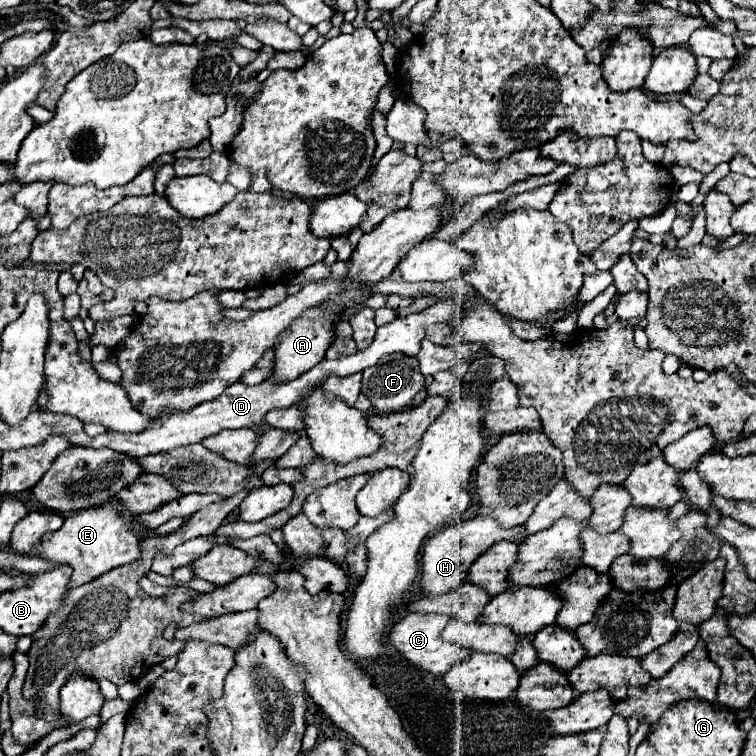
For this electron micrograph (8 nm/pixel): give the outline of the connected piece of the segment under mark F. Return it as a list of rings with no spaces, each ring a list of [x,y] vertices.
[[[392,354],[392,358],[384,358],[380,366],[366,368],[362,378],[362,392],[382,414],[404,410],[410,404],[410,400],[416,396],[416,392],[420,392],[422,388],[424,388],[424,376],[420,372],[418,360],[414,356],[404,356],[404,354]]]

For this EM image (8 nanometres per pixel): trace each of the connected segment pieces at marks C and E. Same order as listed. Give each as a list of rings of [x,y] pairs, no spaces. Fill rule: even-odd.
[[[408,614],[392,626],[392,630],[388,634],[388,644],[394,646],[398,650],[398,654],[404,656],[412,666],[416,666],[424,672],[442,676],[444,672],[450,670],[450,666],[454,662],[460,662],[464,656],[470,654],[466,650],[460,650],[456,644],[446,644],[440,640],[440,632],[448,624],[448,620],[450,620],[450,616],[442,616],[442,614]]]
[[[88,508],[70,514],[60,530],[46,534],[42,542],[32,548],[30,556],[40,556],[56,564],[72,566],[72,588],[76,588],[120,564],[134,562],[140,556],[140,548],[136,534],[122,522],[114,508]]]

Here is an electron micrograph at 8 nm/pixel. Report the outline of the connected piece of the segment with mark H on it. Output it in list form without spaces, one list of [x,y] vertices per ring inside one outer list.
[[[476,516],[472,520],[464,520],[456,526],[448,526],[444,530],[440,530],[438,534],[434,534],[426,542],[426,546],[422,550],[422,558],[420,558],[422,570],[420,570],[420,584],[418,586],[420,586],[422,594],[424,596],[438,596],[438,594],[448,594],[450,590],[458,588],[466,580],[466,574],[468,574],[472,562],[498,540],[522,542],[524,540],[522,526],[504,530],[496,522],[492,522],[492,518]]]

